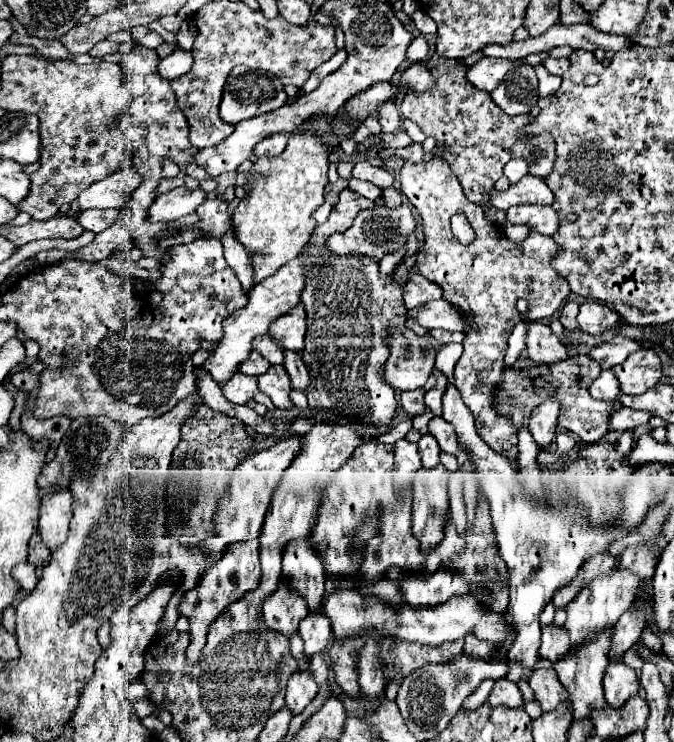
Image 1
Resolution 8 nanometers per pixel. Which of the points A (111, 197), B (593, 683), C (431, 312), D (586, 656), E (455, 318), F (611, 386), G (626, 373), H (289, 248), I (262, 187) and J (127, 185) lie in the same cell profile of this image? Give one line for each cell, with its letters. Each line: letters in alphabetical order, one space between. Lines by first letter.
A J
B D
C E
F
G
H I

